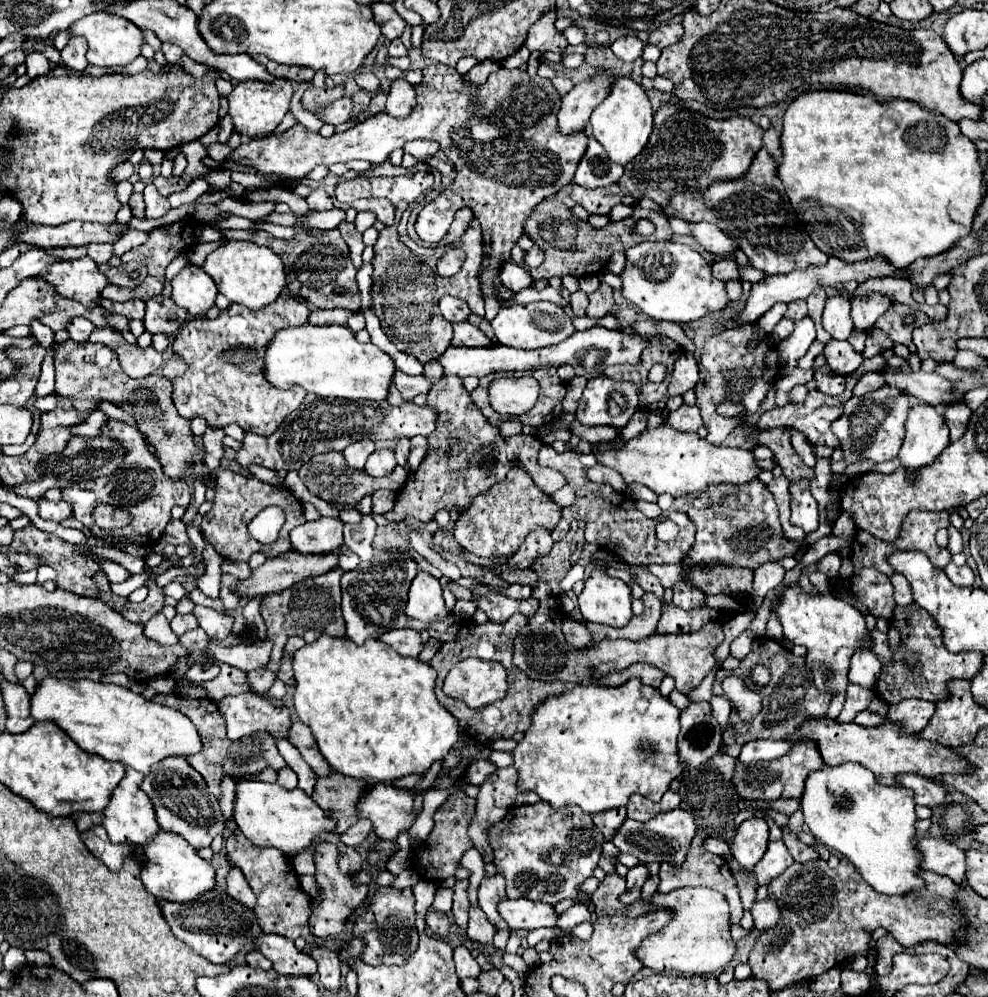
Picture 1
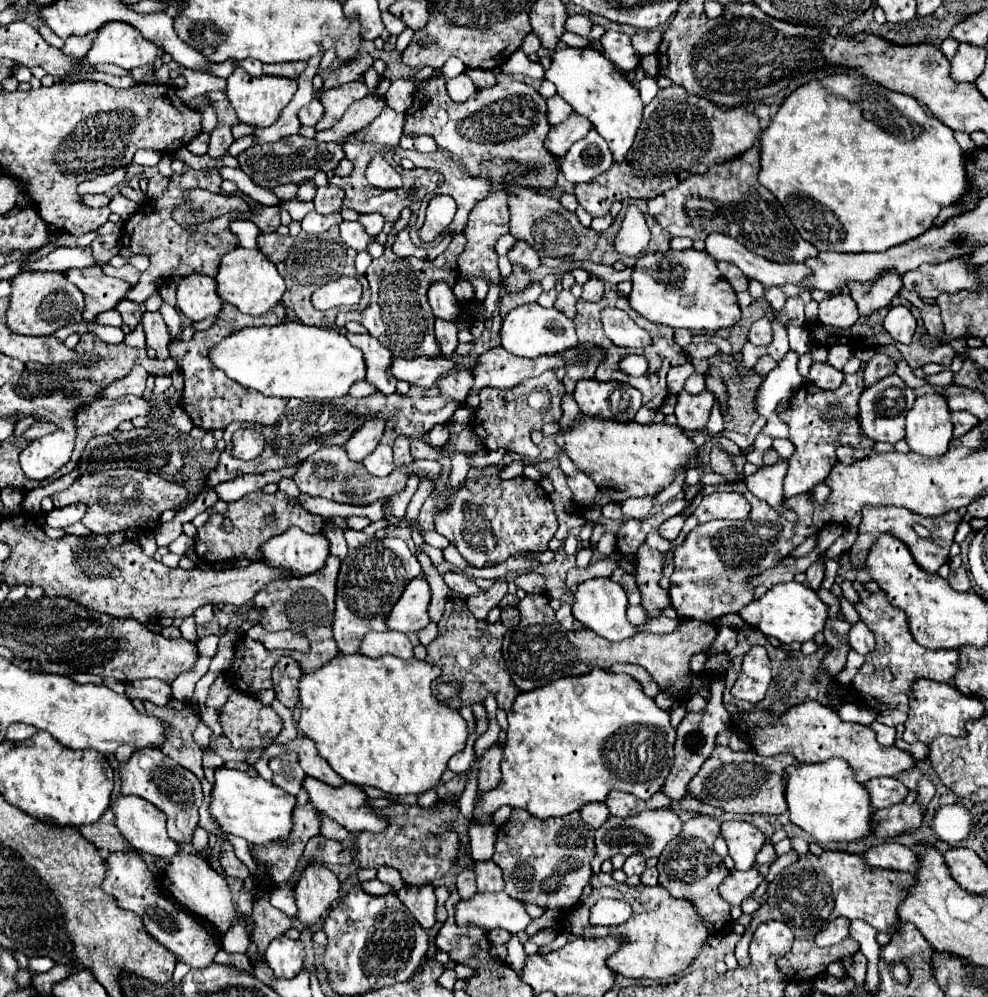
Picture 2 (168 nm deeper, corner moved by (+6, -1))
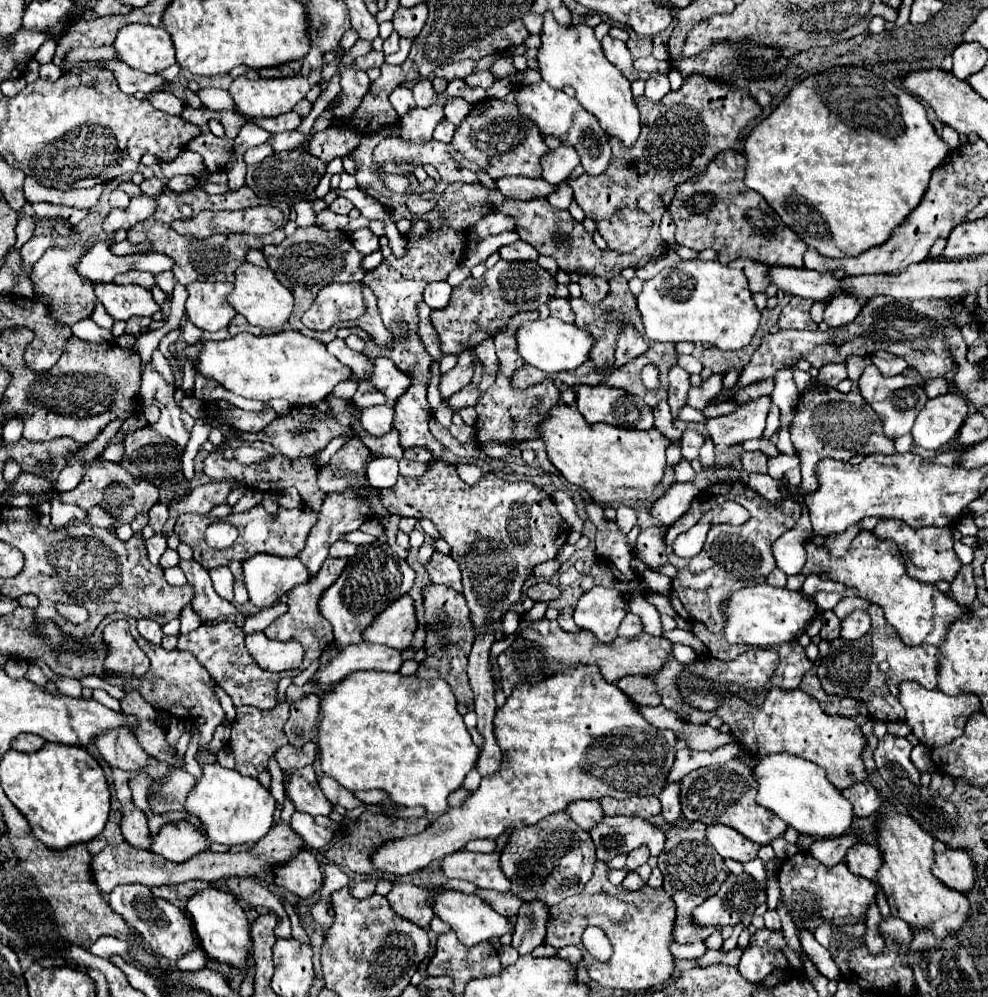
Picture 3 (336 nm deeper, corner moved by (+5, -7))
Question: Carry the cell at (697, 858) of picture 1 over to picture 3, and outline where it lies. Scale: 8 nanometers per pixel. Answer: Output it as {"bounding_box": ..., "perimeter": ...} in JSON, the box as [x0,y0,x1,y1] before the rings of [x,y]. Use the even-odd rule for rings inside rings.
{"bounding_box":[659,823,729,943],"perimeter":[[[695,823],[691,829],[675,829],[671,827],[667,831],[667,843],[663,853],[659,855],[659,869],[665,877],[663,889],[671,895],[671,899],[677,905],[677,919],[675,919],[675,941],[677,943],[695,943],[705,941],[711,933],[715,933],[713,925],[697,925],[693,921],[693,909],[699,907],[705,899],[717,893],[721,883],[727,879],[729,869],[725,867],[719,853],[715,853],[715,847],[707,843],[705,837],[707,825]]]}

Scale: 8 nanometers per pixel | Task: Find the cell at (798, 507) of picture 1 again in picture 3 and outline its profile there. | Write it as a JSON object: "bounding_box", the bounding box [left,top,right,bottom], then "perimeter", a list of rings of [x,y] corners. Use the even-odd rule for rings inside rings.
{"bounding_box":[789,387,895,499],"perimeter":[[[853,387],[849,393],[839,393],[837,389],[809,389],[799,397],[799,403],[795,407],[795,419],[791,423],[791,441],[799,451],[801,459],[801,485],[795,491],[789,491],[791,499],[805,497],[819,489],[815,485],[815,467],[821,459],[841,459],[849,461],[851,455],[871,455],[871,453],[883,453],[891,455],[895,453],[893,441],[883,437],[883,429],[879,425],[879,417],[869,407],[869,403],[863,399],[861,391]]]}

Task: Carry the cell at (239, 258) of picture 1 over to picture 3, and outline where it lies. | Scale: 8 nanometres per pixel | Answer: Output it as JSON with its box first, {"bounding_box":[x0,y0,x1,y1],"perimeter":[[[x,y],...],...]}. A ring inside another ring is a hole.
{"bounding_box":[229,261,293,331],"perimeter":[[[247,261],[243,265],[239,265],[235,271],[235,283],[233,283],[233,291],[229,293],[229,303],[251,325],[257,325],[265,331],[273,331],[273,329],[283,327],[293,311],[293,295],[285,285],[281,285],[277,281],[275,273],[271,273],[269,267],[263,269],[263,267],[251,265]]]}

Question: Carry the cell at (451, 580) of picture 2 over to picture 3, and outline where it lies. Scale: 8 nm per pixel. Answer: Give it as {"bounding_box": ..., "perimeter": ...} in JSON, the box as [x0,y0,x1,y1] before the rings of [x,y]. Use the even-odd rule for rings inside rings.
{"bounding_box":[425,551,463,593],"perimeter":[[[435,551],[431,565],[427,565],[425,569],[427,569],[433,583],[439,583],[439,585],[455,589],[457,593],[463,593],[461,571],[459,571],[459,567],[451,555],[443,555],[443,553]]]}

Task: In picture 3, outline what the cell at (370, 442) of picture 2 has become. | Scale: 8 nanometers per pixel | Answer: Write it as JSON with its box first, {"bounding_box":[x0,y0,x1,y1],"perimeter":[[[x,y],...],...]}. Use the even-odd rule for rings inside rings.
{"bounding_box":[361,405,393,437],"perimeter":[[[377,405],[377,407],[367,407],[361,411],[361,427],[365,429],[367,435],[371,437],[381,437],[389,433],[391,423],[393,423],[393,407],[389,405]]]}

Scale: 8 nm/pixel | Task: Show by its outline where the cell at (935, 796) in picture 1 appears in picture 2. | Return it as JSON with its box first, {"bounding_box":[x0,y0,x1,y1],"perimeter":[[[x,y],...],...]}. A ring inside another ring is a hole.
{"bounding_box":[864,777,908,809],"perimeter":[[[878,777],[864,783],[866,791],[870,791],[870,801],[874,809],[884,809],[896,803],[902,803],[908,795],[908,789],[896,777]]]}

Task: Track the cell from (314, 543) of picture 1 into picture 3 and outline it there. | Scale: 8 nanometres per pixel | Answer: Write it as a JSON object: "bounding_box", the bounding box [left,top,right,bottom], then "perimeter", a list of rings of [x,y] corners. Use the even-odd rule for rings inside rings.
{"bounding_box":[243,553,311,609],"perimeter":[[[259,553],[243,561],[243,573],[249,601],[261,609],[275,605],[293,587],[311,581],[311,573],[299,557],[277,557],[269,553]]]}

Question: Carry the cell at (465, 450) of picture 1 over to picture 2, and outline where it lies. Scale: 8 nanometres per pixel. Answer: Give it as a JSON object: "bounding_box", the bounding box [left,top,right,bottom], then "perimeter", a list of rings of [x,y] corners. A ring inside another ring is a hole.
{"bounding_box":[438,367,474,401],"perimeter":[[[460,367],[460,371],[450,371],[450,375],[442,377],[438,381],[438,387],[440,387],[442,395],[448,395],[448,397],[458,399],[458,401],[464,401],[468,391],[472,389],[472,383],[474,383],[472,371],[468,367]]]}

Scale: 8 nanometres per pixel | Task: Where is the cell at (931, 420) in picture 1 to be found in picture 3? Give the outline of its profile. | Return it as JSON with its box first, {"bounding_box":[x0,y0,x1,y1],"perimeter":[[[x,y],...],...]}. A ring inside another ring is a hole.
{"bounding_box":[911,393,967,451],"perimeter":[[[945,393],[929,399],[915,419],[911,429],[915,445],[937,451],[951,439],[955,439],[963,419],[967,417],[967,401],[957,393]]]}

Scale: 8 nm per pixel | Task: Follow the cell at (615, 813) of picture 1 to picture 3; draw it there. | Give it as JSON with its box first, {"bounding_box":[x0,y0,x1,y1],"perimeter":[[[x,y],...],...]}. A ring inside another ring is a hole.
{"bounding_box":[567,801,605,831],"perimeter":[[[575,801],[575,805],[567,807],[567,813],[585,831],[591,831],[605,817],[599,801]]]}

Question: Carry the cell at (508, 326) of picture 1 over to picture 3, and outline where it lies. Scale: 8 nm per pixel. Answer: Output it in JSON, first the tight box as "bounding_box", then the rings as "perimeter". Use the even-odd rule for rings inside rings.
{"bounding_box":[517,317,591,373],"perimeter":[[[555,317],[547,319],[535,319],[527,321],[517,329],[517,353],[525,359],[525,363],[545,371],[545,373],[557,373],[557,371],[569,371],[579,367],[589,359],[591,351],[591,335],[577,329],[575,325],[569,325],[565,321],[559,321]]]}

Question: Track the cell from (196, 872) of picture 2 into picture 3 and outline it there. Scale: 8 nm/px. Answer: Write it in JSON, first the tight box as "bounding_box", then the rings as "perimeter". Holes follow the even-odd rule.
{"bounding_box":[185,887,251,967],"perimeter":[[[207,887],[201,891],[195,891],[187,905],[185,905],[187,913],[193,917],[195,929],[199,931],[199,943],[201,949],[215,961],[223,961],[223,963],[231,963],[235,967],[245,967],[245,959],[251,947],[251,937],[249,937],[249,919],[245,909],[237,903],[237,899],[217,887]]]}

